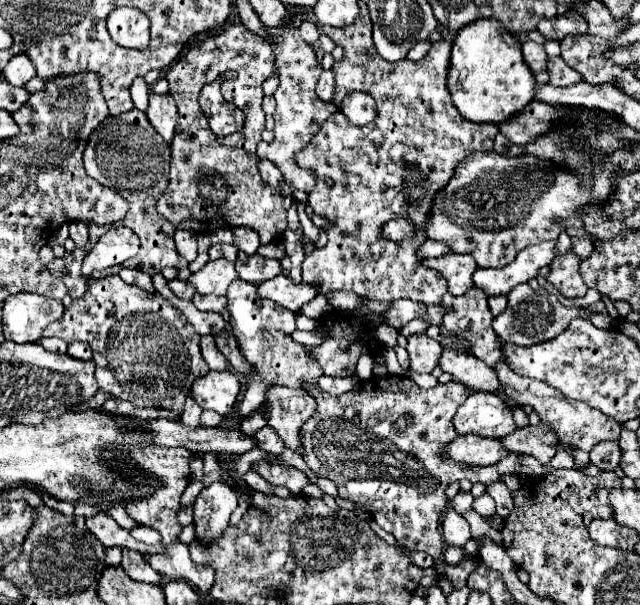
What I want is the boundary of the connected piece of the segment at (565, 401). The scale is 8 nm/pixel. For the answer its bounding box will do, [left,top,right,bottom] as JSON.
[495,360,621,452]

